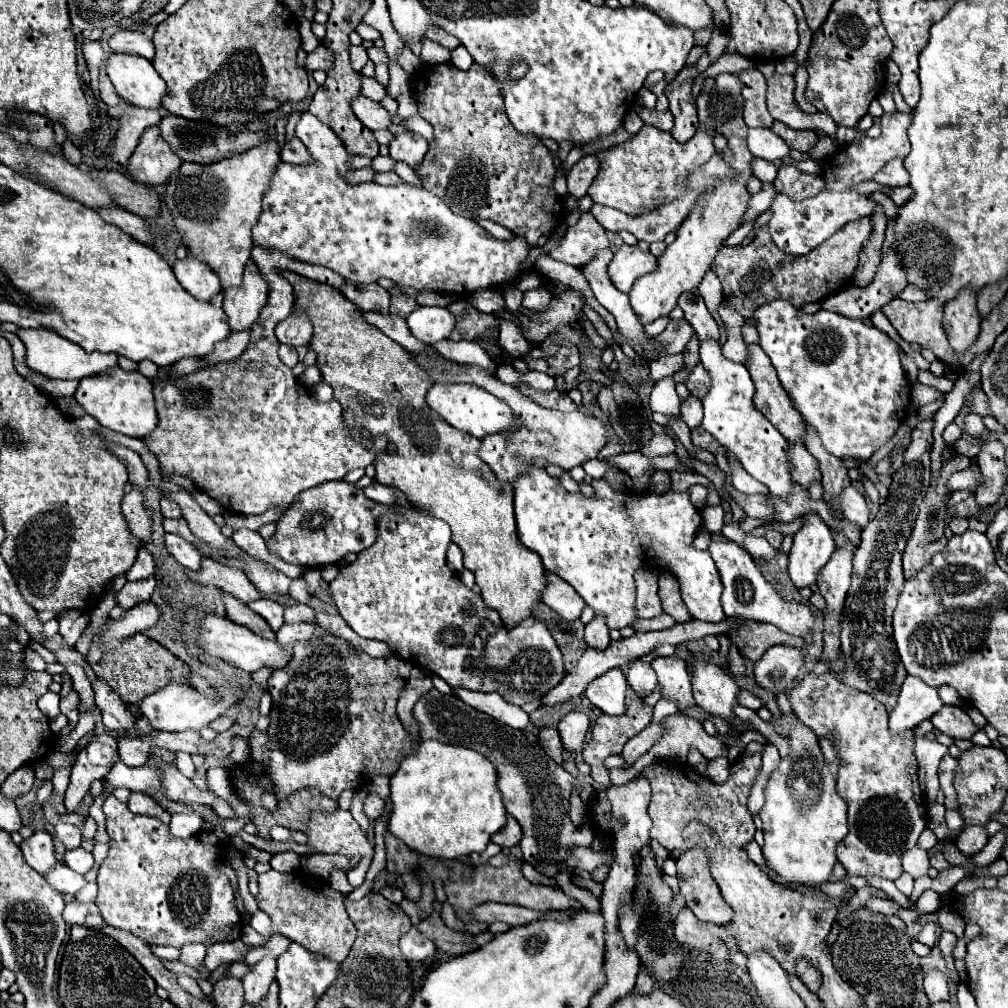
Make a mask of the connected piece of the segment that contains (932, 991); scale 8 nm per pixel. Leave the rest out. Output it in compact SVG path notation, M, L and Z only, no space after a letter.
M930 970L924 976L924 990L926 990L926 996L928 996L930 1002L950 1000L950 994L948 994L948 978L940 970Z

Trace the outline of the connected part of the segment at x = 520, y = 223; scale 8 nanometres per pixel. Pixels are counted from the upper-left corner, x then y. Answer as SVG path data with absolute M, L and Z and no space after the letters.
M450 62L436 66L424 64L414 74L414 80L418 80L412 88L418 102L418 112L434 128L434 140L430 142L430 150L426 152L420 166L414 168L414 172L422 180L422 186L434 192L440 200L444 200L458 216L470 220L492 220L512 230L516 236L524 238L530 248L544 246L558 222L560 210L564 210L562 200L554 194L552 188L556 166L548 148L536 136L522 134L508 122L500 84L482 66L472 64L472 68L464 72Z

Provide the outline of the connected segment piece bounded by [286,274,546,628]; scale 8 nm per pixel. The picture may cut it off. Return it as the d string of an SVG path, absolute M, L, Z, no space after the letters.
M286 274L286 278L294 286L296 308L306 310L308 318L312 318L314 336L310 348L318 354L318 366L322 370L324 382L334 388L334 398L344 406L344 418L348 426L352 426L352 434L360 434L362 428L372 434L370 448L378 452L376 482L396 486L408 496L416 510L432 514L434 518L450 524L452 540L464 554L464 568L476 568L474 576L482 590L484 604L494 608L508 628L514 628L522 620L530 618L534 606L542 600L542 590L546 588L546 570L538 554L518 542L514 492L508 482L498 480L492 468L478 458L482 442L466 432L458 432L448 422L444 422L440 414L432 412L432 408L426 404L426 392L434 386L430 374L404 346L390 340L376 326L368 324L360 308L344 298L340 290L298 274Z

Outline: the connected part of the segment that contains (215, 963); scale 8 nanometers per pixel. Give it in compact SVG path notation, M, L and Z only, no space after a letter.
M240 939L231 942L218 942L210 945L204 959L205 968L209 972L215 971L220 964L238 961L242 958L242 952L246 944Z

